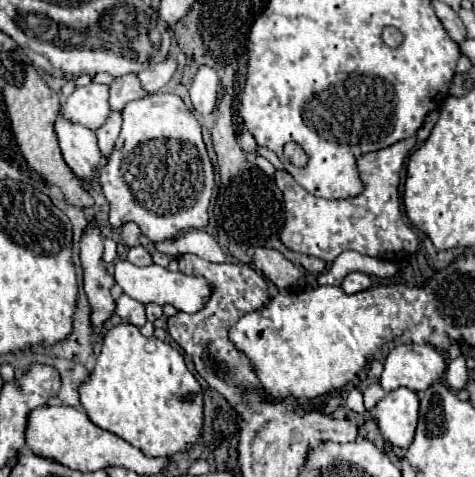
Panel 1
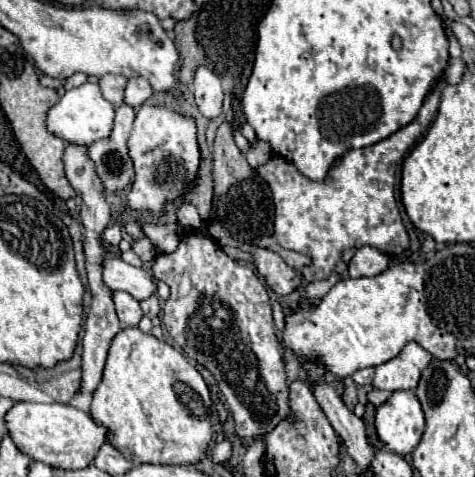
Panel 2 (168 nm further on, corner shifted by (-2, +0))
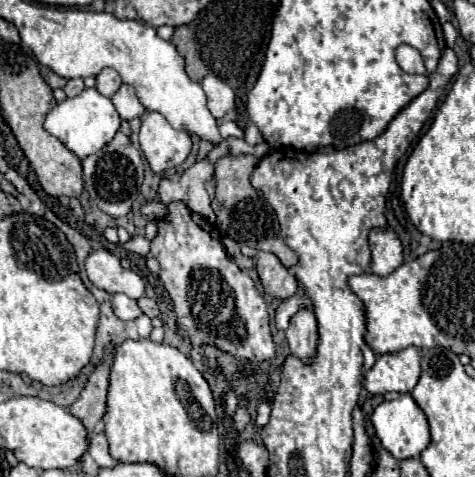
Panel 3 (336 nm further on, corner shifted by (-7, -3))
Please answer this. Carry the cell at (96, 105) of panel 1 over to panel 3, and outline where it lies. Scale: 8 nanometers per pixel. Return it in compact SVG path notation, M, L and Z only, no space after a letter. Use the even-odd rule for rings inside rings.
M86 88L82 94L56 104L56 108L48 112L44 128L52 136L56 136L66 148L70 148L78 158L84 158L98 152L114 138L114 134L120 130L120 116L110 98L102 96L96 88Z

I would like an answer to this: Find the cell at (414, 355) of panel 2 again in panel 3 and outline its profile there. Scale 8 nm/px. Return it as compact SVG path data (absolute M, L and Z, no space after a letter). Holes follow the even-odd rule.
M410 346L398 354L378 356L374 368L366 372L364 388L370 394L408 392L420 378L420 350Z

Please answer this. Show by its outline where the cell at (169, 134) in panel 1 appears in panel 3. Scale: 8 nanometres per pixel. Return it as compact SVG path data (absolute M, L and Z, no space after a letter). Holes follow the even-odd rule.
M146 112L140 128L140 148L154 174L180 166L192 150L192 138L184 130L174 130L158 112Z

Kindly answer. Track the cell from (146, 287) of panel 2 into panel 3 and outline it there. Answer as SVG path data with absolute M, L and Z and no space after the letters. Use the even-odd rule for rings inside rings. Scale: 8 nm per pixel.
M96 250L86 258L86 274L90 282L110 294L122 292L134 300L146 294L146 280L134 270L124 270L120 260L108 250Z

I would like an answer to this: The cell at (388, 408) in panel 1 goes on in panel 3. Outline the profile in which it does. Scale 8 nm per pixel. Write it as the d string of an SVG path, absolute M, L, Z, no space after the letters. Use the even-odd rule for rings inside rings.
M400 394L398 398L390 402L382 402L374 414L372 414L372 424L376 430L376 436L380 438L382 446L396 458L396 460L406 460L406 458L418 458L420 452L430 444L430 432L428 432L428 420L422 408L414 402L410 394Z

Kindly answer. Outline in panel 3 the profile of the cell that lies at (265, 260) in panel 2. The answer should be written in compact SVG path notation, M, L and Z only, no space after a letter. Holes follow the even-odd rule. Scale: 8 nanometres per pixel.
M256 252L254 262L256 262L258 276L262 280L262 286L272 298L282 300L282 298L290 298L296 294L298 290L296 278L288 272L288 268L284 268L284 264L274 254Z

